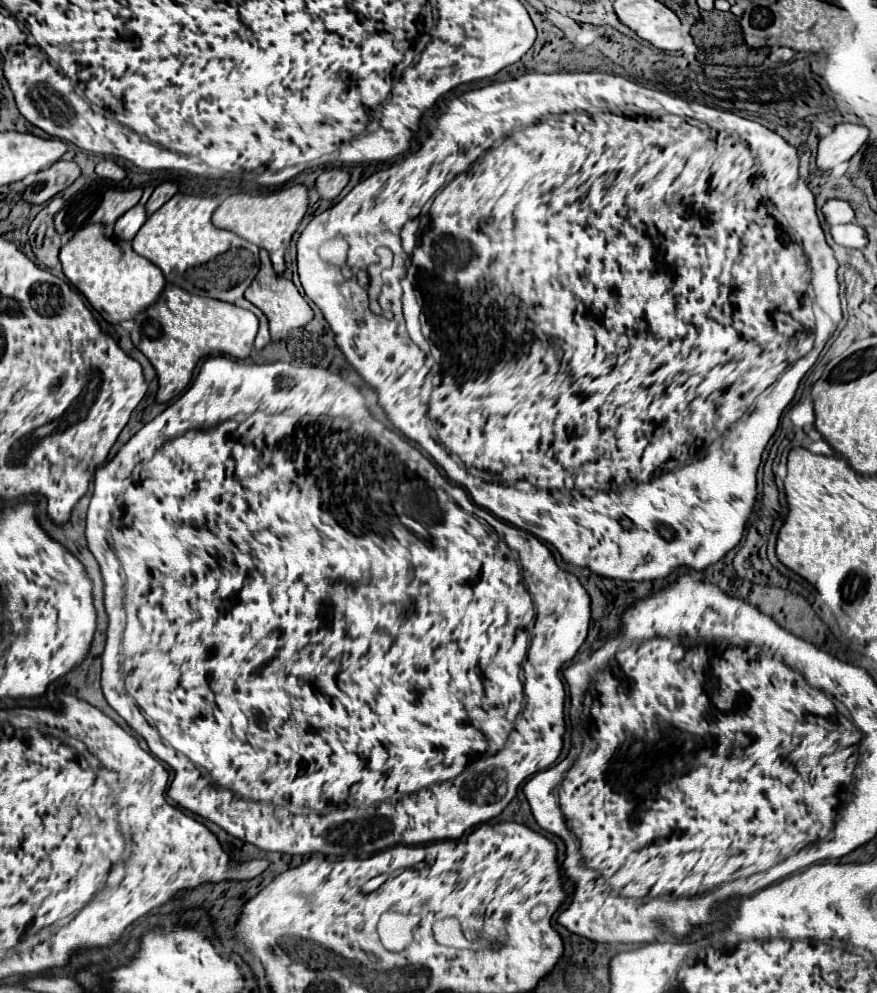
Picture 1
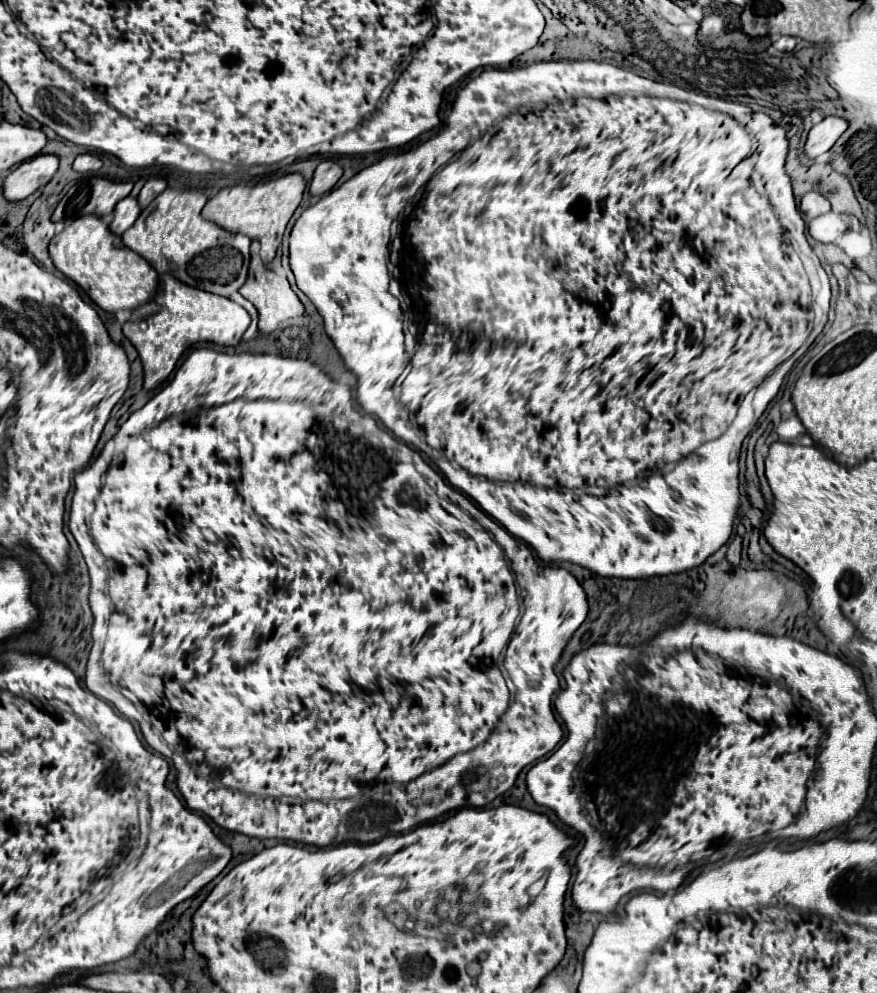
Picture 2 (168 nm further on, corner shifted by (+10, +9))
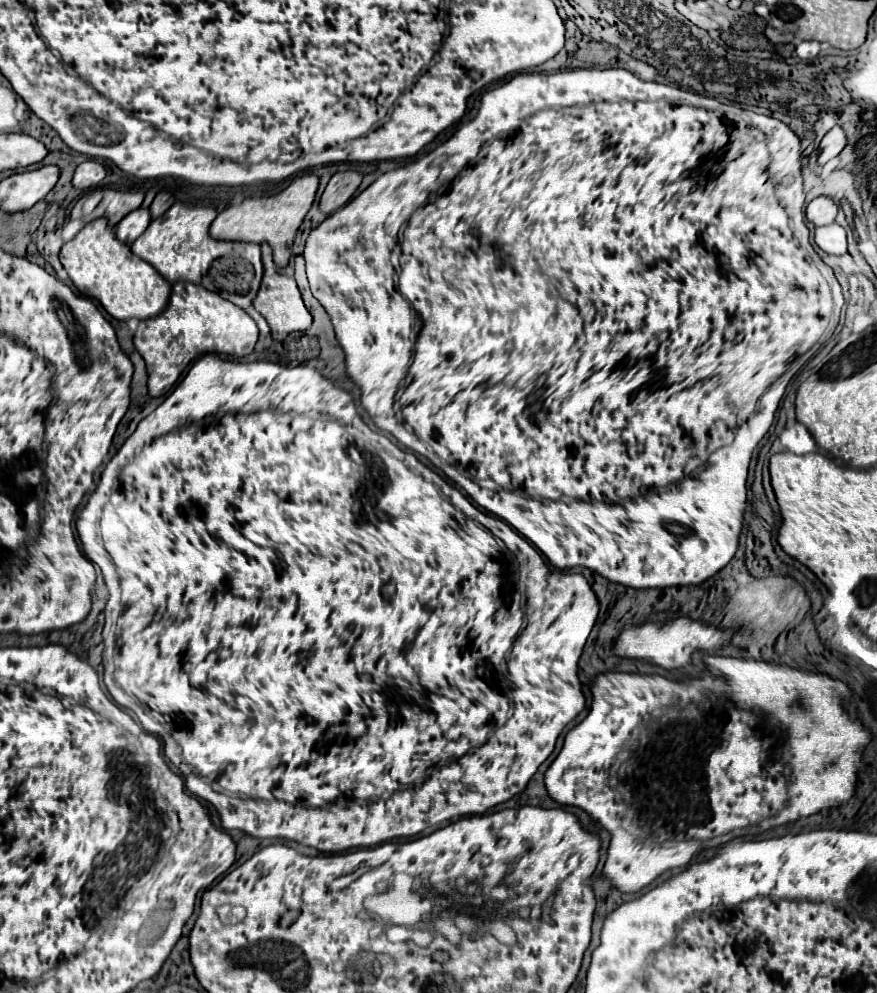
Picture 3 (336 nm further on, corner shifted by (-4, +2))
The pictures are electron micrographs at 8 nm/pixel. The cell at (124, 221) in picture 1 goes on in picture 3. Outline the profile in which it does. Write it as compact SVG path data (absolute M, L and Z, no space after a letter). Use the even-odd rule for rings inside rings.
M140 207L140 209L134 209L132 213L128 213L120 223L118 223L118 229L116 229L116 237L124 243L124 245L132 245L144 231L146 227L150 225L150 211L146 207Z

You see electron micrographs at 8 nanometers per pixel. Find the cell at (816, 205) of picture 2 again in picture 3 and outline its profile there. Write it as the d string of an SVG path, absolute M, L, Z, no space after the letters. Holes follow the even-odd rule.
M816 197L806 205L806 219L816 227L834 223L836 213L838 213L838 207L830 197Z

